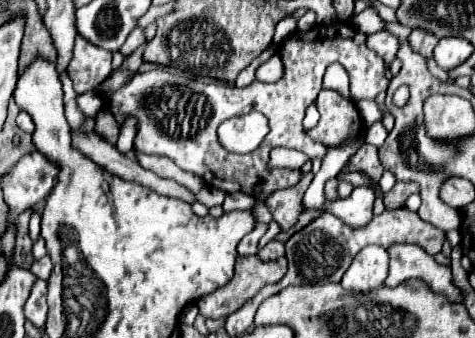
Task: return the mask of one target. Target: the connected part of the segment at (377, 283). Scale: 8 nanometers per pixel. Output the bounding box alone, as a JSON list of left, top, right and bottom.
[341,245,389,291]

